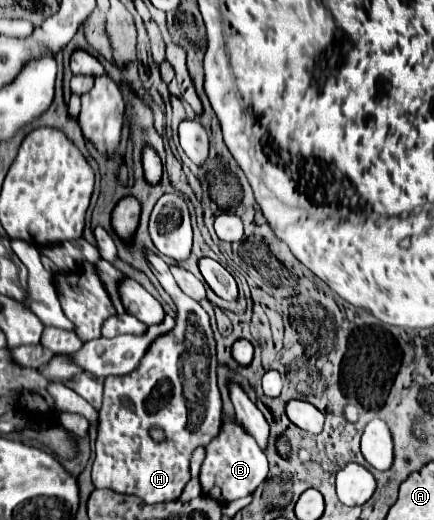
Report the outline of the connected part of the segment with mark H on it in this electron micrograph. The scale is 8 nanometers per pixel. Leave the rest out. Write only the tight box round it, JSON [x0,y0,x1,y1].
[92,253,222,503]

